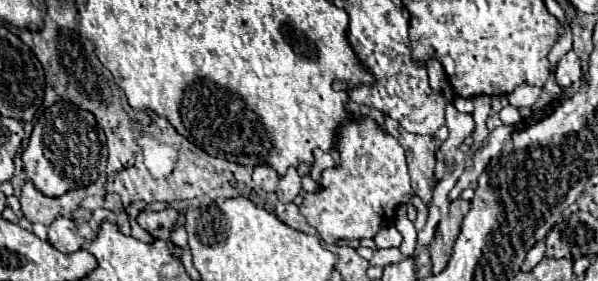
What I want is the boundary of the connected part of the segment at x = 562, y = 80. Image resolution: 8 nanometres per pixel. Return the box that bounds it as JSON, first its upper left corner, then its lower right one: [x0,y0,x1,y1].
[556,50,582,88]

